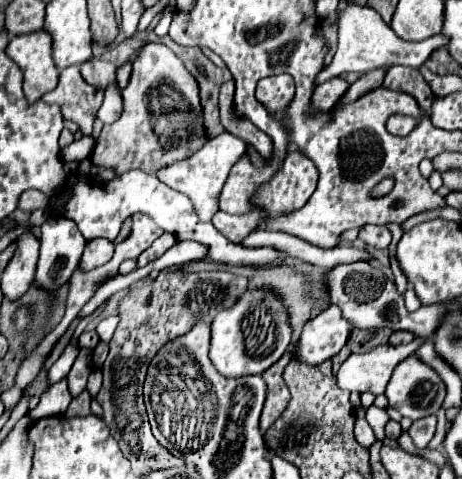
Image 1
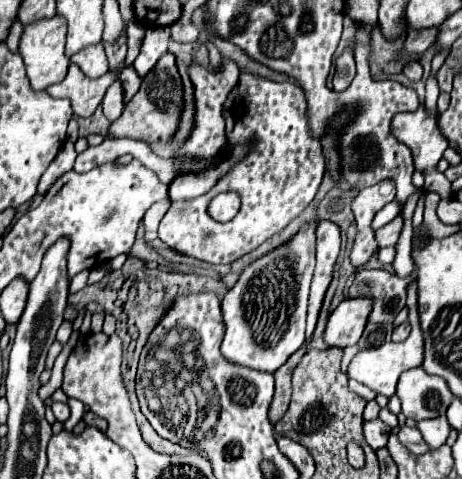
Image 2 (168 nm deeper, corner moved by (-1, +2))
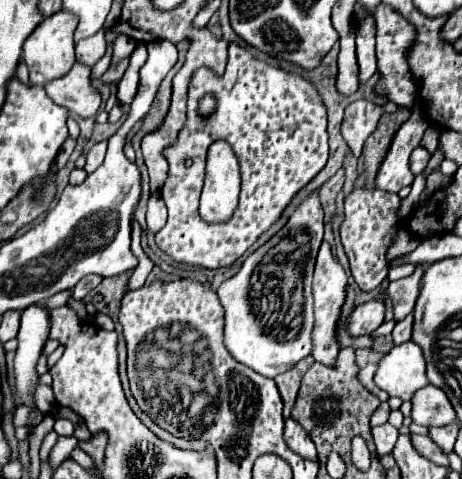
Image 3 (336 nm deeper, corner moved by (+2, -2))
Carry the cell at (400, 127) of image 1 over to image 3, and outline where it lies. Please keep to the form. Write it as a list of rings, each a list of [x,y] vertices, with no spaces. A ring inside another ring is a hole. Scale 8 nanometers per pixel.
[[[417,147],[415,153],[411,153],[411,171],[417,175],[421,173],[429,163],[429,153],[423,147]]]

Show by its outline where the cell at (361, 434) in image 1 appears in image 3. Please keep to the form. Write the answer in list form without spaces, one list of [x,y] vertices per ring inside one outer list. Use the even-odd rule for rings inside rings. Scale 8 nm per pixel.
[[[389,423],[373,427],[373,441],[377,445],[377,455],[381,457],[381,455],[391,453],[393,447],[395,447],[397,437],[399,437],[399,431],[393,425],[389,425]]]

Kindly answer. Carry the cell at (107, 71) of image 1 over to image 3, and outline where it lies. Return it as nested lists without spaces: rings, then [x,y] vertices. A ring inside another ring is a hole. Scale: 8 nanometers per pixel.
[[[101,29],[99,33],[95,33],[95,37],[83,39],[77,43],[77,61],[83,65],[93,67],[103,55],[105,55],[105,31]]]

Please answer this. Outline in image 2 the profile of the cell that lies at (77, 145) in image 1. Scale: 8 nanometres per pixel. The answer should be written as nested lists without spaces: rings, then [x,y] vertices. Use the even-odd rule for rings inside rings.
[[[68,141],[68,143],[62,147],[62,151],[58,153],[58,157],[50,163],[50,167],[46,169],[46,173],[42,175],[40,185],[38,185],[38,193],[44,195],[44,193],[50,189],[50,185],[52,185],[60,175],[64,175],[66,171],[70,171],[70,169],[74,167],[74,159],[76,159],[74,143]]]

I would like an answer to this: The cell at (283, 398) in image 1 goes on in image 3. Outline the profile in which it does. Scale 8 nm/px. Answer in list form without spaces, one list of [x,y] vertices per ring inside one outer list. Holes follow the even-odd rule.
[[[305,357],[303,361],[299,361],[295,367],[291,367],[287,373],[275,377],[275,383],[279,387],[279,393],[281,393],[281,399],[285,403],[285,409],[283,409],[283,417],[291,417],[291,409],[295,405],[295,397],[299,393],[299,385],[301,385],[301,377],[303,373],[315,363],[313,357]]]

